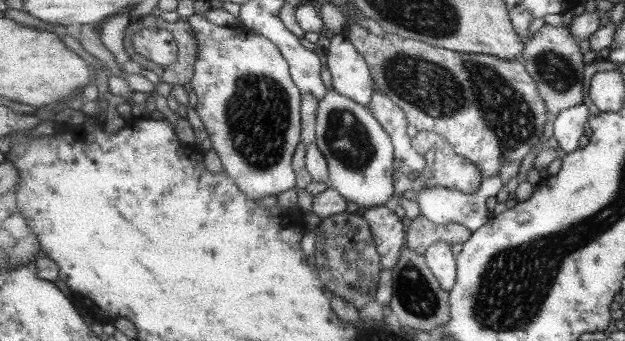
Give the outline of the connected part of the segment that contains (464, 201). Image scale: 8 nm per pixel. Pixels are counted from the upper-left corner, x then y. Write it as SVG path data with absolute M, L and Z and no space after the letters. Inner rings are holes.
M499 174L494 177L484 178L480 181L478 187L475 188L474 194L462 194L456 189L447 189L446 187L425 187L414 192L416 198L416 204L418 204L418 210L420 210L420 215L432 224L444 225L449 222L454 224L460 224L467 228L470 232L478 230L482 226L490 213L485 210L485 200L488 197L504 197L503 187L500 184Z

